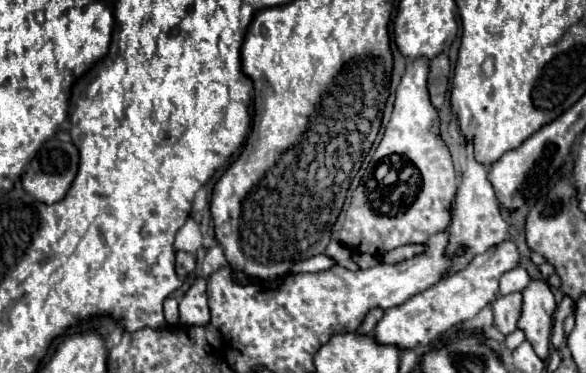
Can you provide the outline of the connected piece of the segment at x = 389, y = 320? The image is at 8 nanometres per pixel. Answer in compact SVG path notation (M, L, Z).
M504 241L500 245L490 247L482 255L476 255L470 265L452 277L440 279L434 287L428 287L422 293L416 293L406 303L398 307L390 307L384 311L384 317L376 323L374 339L380 345L394 345L402 351L428 347L440 335L472 319L482 307L490 305L498 297L498 279L502 273L514 269L518 265L518 249L512 241Z

